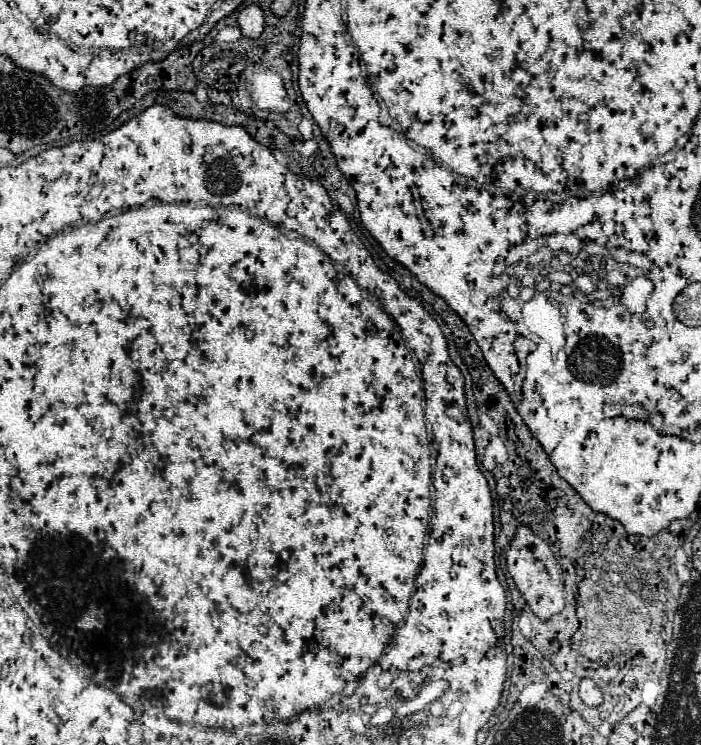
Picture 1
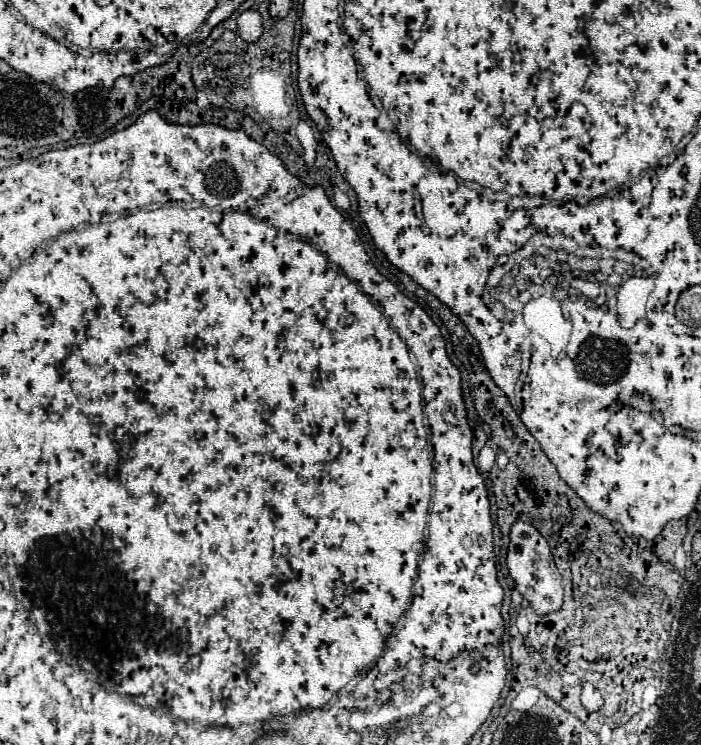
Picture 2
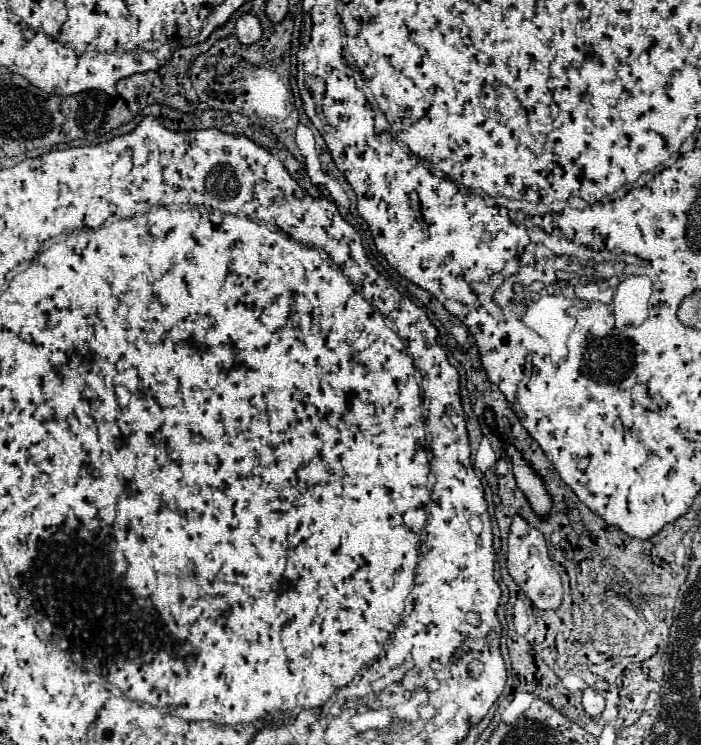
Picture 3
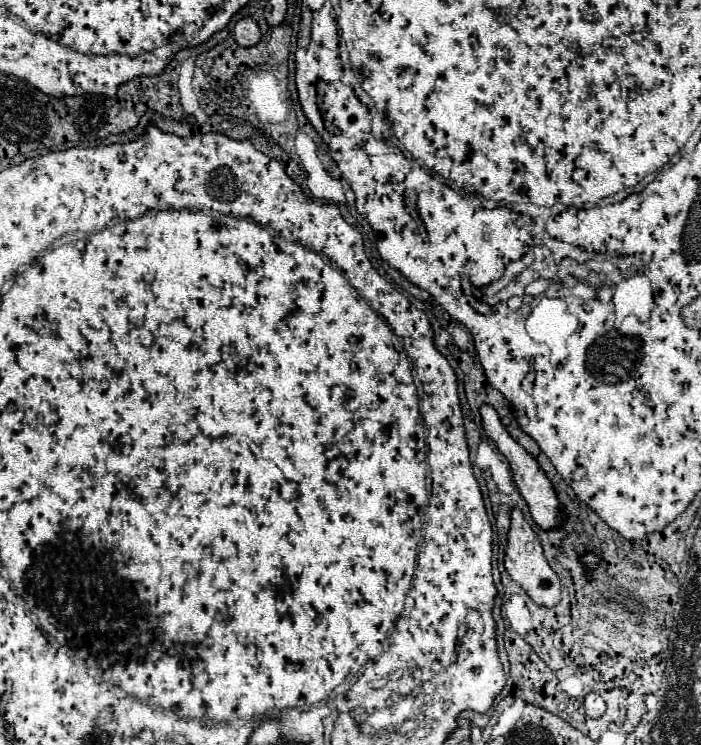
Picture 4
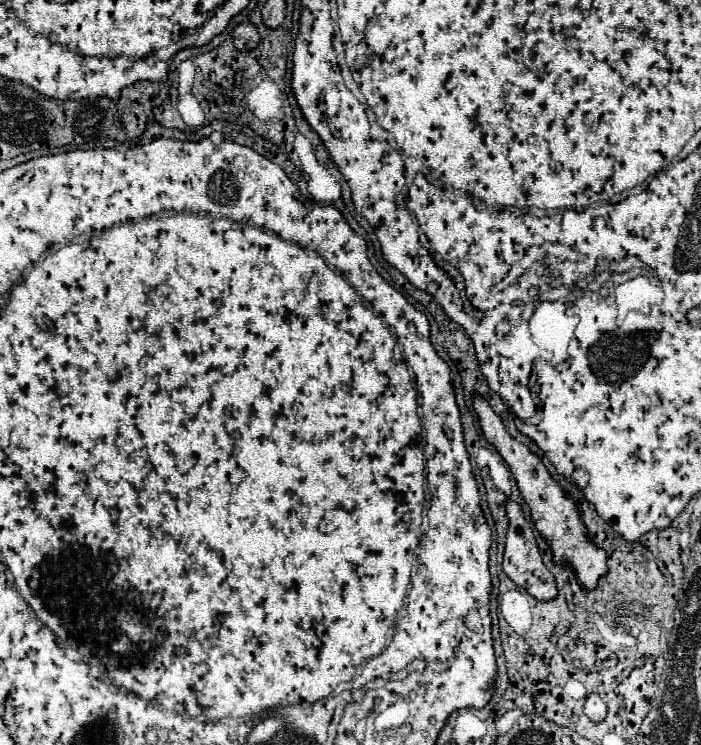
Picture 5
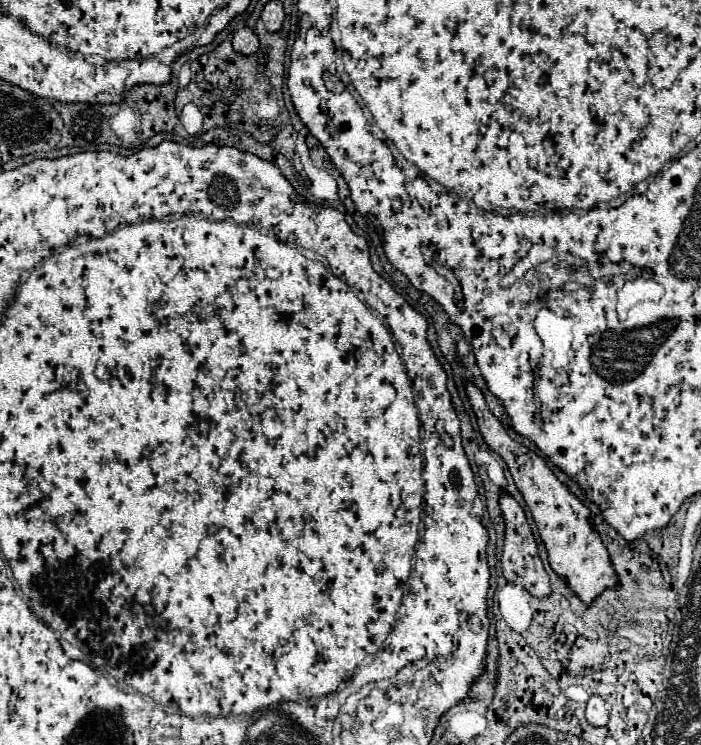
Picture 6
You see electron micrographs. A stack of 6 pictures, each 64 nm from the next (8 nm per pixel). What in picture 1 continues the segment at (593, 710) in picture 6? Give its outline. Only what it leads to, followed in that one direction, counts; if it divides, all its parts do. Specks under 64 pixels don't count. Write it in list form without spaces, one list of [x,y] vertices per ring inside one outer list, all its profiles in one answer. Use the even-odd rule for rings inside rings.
[[[582,678],[580,680],[580,698],[586,706],[600,706],[602,704],[602,692],[596,686],[596,682],[592,682],[590,678]]]

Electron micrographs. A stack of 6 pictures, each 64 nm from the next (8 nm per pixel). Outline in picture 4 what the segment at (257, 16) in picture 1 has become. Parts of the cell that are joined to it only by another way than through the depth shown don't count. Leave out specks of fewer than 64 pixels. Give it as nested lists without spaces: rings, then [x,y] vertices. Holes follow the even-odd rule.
[[[242,18],[242,20],[238,20],[238,24],[234,26],[234,38],[244,48],[256,46],[260,42],[260,28],[254,22],[254,18]]]

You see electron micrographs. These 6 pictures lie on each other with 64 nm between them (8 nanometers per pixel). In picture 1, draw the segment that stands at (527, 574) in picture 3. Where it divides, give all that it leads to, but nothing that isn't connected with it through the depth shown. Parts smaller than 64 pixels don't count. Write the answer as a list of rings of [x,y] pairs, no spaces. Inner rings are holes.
[[[518,526],[518,532],[516,532],[516,536],[510,544],[510,550],[506,554],[506,562],[508,562],[508,572],[514,578],[518,590],[522,592],[526,604],[532,608],[532,612],[540,620],[548,620],[564,608],[562,568],[558,566],[548,544],[544,540],[540,540],[530,528]]]

